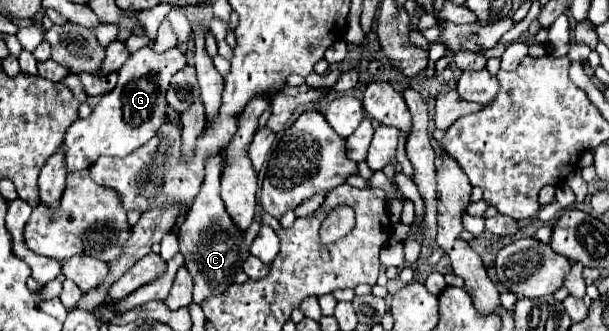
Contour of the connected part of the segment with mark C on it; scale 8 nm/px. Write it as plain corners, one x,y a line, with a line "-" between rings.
222,154
208,156
204,160
204,180
200,192
186,212
184,222
178,226
180,252
184,256
184,266
194,278
194,302
198,304
208,296
224,292
228,284
234,284
236,274
242,272
242,264
250,256
244,242
244,232
234,224
220,198
220,172

